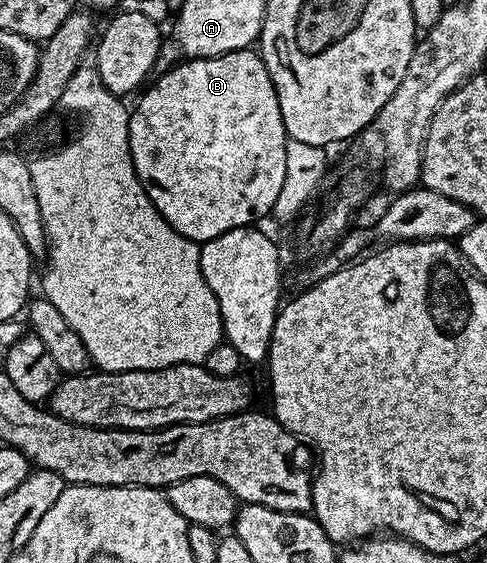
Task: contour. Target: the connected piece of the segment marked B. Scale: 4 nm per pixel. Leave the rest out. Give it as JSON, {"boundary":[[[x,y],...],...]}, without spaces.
{"boundary":[[[238,49],[232,53],[222,53],[220,57],[187,59],[176,65],[174,69],[158,74],[146,89],[147,94],[140,99],[139,106],[130,110],[129,147],[139,182],[145,187],[153,207],[157,207],[157,211],[169,223],[169,227],[173,227],[173,231],[177,231],[193,242],[202,243],[216,239],[217,236],[224,235],[225,231],[231,231],[233,228],[254,226],[263,216],[266,218],[271,212],[273,203],[277,203],[277,195],[281,195],[281,183],[285,183],[285,147],[289,138],[281,119],[277,91],[273,87],[262,56],[251,49]]]}

